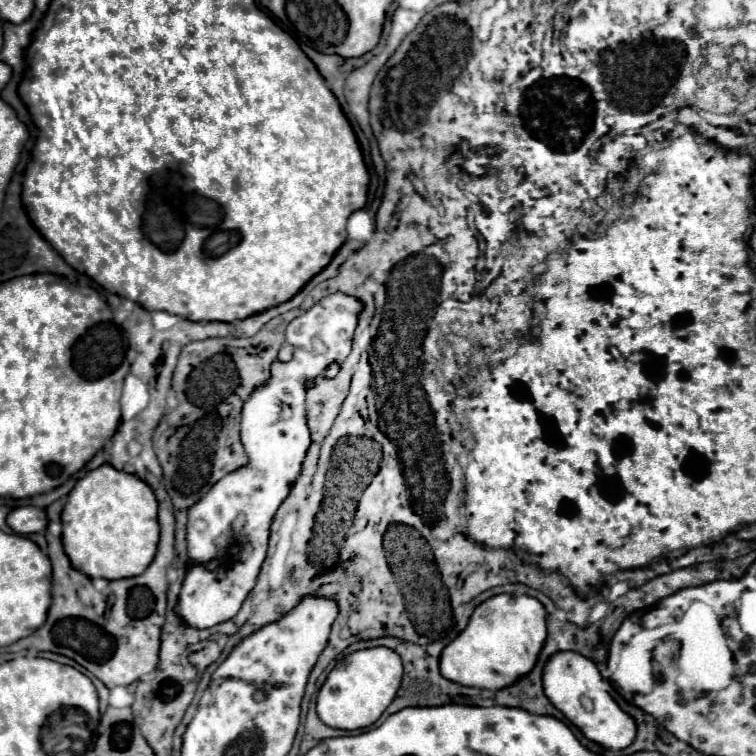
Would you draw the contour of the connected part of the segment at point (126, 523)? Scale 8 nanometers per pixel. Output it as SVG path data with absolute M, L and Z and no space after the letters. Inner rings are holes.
M100 465L82 477L68 495L62 511L62 543L72 567L88 577L124 579L140 575L158 547L158 501L140 477Z

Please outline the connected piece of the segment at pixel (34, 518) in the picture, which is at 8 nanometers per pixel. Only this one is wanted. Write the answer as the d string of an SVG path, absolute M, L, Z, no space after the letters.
M18 507L8 515L8 525L12 527L14 533L20 535L30 535L30 533L40 533L46 529L48 525L48 517L46 511L40 507Z

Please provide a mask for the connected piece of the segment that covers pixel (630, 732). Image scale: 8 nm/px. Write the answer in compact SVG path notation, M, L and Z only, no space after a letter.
M562 651L550 657L544 667L544 693L564 717L576 725L586 739L602 745L604 749L624 749L636 737L636 721L620 709L612 695L604 689L604 679L596 663L580 653Z

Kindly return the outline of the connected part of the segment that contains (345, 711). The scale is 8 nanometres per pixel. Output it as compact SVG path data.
M372 647L356 651L346 659L342 659L322 685L316 705L318 717L330 727L346 731L370 727L392 703L400 687L400 681L402 681L402 659L398 653L394 653L388 647Z

